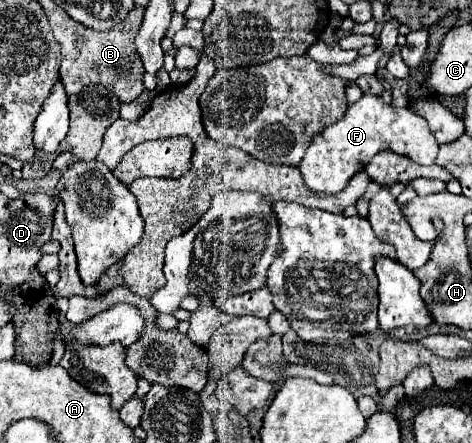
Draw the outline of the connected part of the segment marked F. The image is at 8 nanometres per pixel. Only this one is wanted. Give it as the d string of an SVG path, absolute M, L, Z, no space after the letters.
M367 93L347 109L345 117L339 123L325 127L325 131L321 131L321 135L313 139L299 169L311 191L337 193L349 183L355 173L363 171L369 159L379 151L393 151L405 155L419 165L435 165L437 149L439 143L429 131L425 119L421 119L409 107L391 107L385 105L383 99Z

